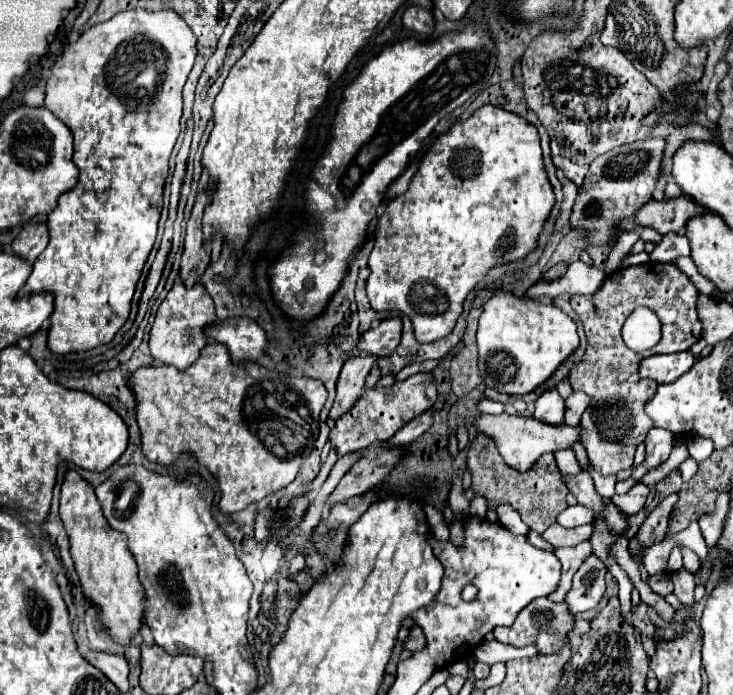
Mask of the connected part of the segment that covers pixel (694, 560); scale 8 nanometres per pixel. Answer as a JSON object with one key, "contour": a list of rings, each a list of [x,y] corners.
{"contour":[[[682,547],[682,558],[684,567],[690,572],[695,573],[699,569],[700,560],[695,552],[687,547]]]}

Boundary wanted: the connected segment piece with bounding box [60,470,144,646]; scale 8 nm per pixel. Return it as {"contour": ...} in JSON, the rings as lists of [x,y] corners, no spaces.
{"contour":[[[74,470],[64,476],[60,492],[60,518],[70,536],[70,552],[86,598],[100,606],[102,622],[106,624],[112,640],[126,646],[142,628],[144,590],[138,582],[138,566],[126,546],[124,534],[108,526],[94,488]]]}

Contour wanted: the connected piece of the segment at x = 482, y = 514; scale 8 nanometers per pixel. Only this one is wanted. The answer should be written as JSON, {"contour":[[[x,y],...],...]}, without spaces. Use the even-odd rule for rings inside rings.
{"contour":[[[475,495],[470,502],[470,515],[480,520],[486,519],[488,506],[484,497]]]}

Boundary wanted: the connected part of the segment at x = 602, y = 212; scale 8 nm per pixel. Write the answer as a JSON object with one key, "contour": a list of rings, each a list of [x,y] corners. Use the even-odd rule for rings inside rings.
{"contour":[[[646,138],[634,144],[618,146],[590,164],[590,172],[578,190],[578,198],[570,216],[570,224],[586,232],[588,244],[606,244],[612,234],[618,234],[616,224],[622,218],[632,218],[634,212],[644,206],[654,192],[660,176],[660,162],[664,156],[666,140]]]}

